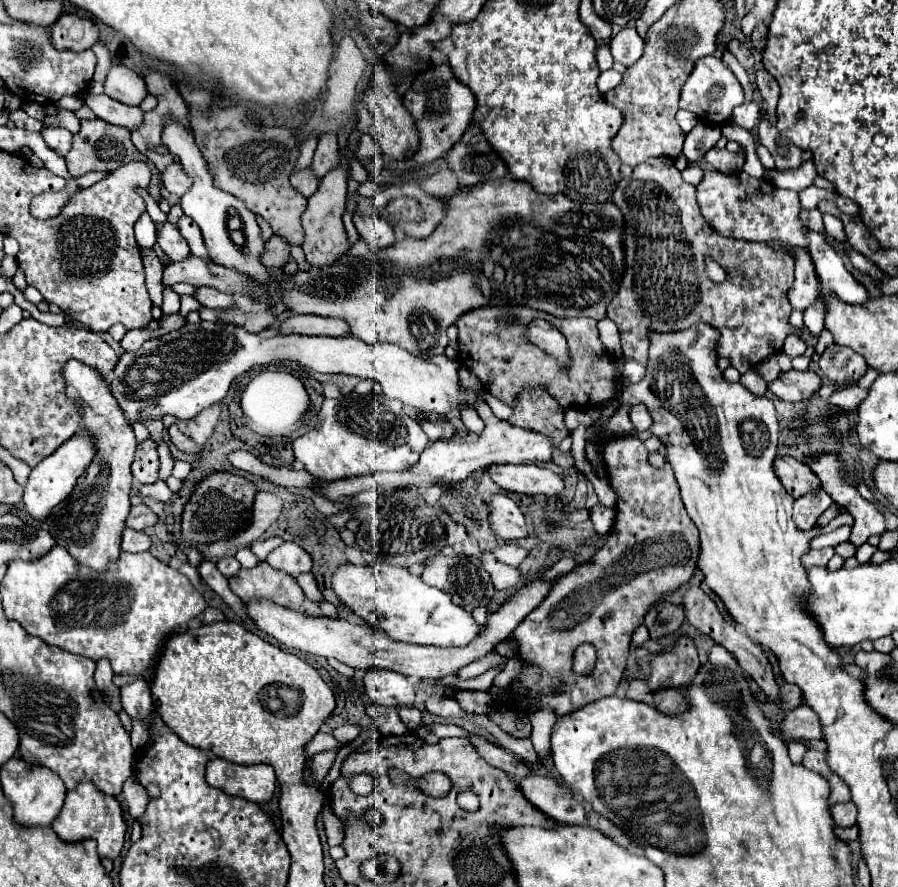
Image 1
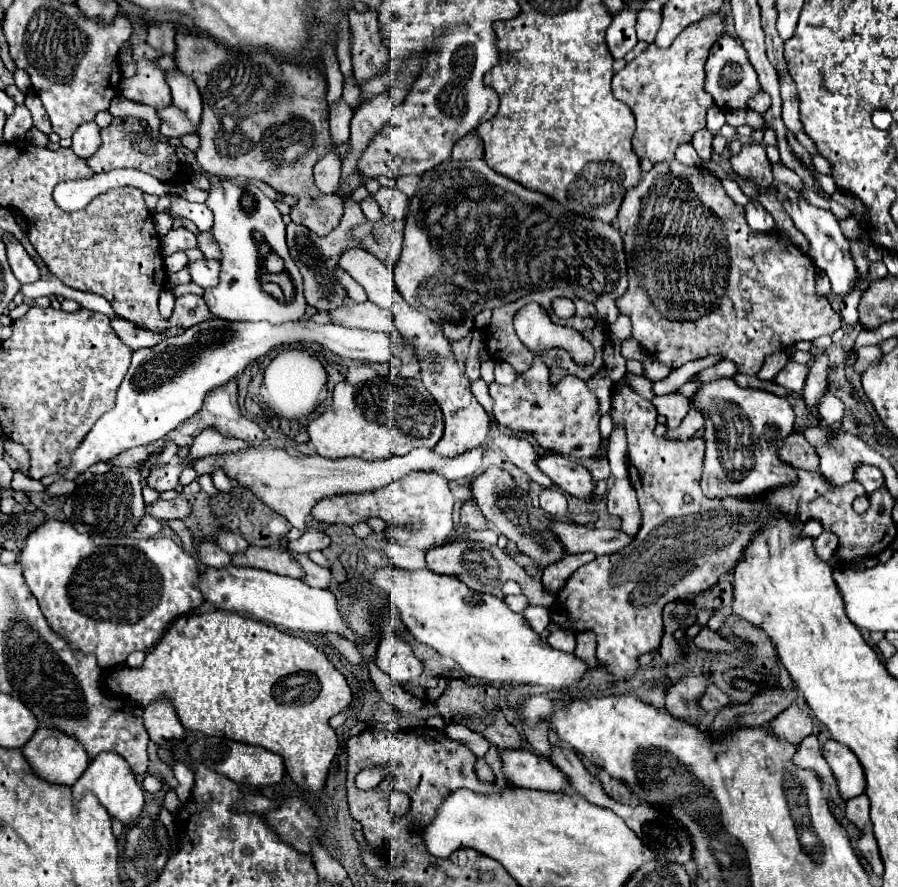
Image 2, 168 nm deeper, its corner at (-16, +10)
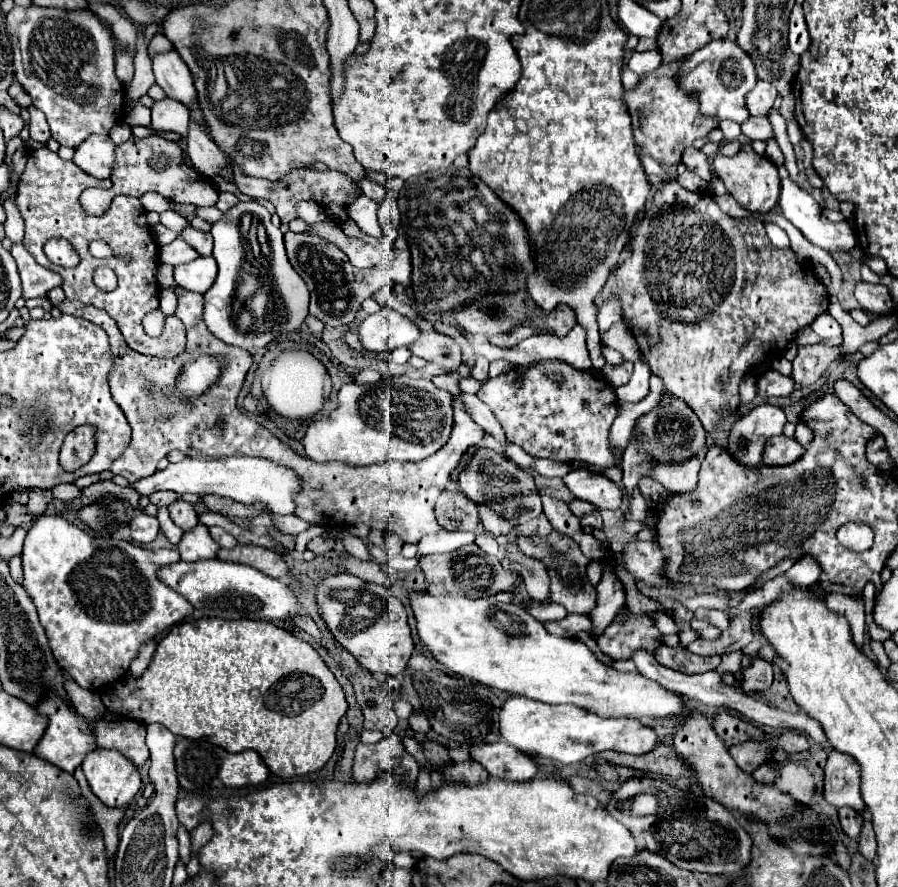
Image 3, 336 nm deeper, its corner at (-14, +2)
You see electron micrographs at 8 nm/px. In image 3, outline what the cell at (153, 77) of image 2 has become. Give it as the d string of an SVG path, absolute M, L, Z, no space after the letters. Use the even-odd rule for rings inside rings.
M162 99L154 101L152 105L152 129L156 131L174 131L174 133L186 133L186 125L190 121L190 113L186 113L186 107L182 107L178 101Z

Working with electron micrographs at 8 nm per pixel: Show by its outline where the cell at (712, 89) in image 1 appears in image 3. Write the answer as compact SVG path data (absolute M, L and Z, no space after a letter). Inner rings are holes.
M716 39L704 45L702 49L694 51L680 69L680 85L688 91L700 93L700 111L704 115L714 115L718 119L732 119L742 123L748 117L746 109L746 93L756 85L754 63L750 55L742 51L730 39Z

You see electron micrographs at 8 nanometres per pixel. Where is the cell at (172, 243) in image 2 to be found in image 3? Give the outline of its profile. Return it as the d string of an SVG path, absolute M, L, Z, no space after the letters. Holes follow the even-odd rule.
M176 237L172 243L162 245L160 253L158 253L160 263L168 263L172 267L188 263L188 261L194 261L196 257L198 257L198 253L186 241L182 241L182 237Z

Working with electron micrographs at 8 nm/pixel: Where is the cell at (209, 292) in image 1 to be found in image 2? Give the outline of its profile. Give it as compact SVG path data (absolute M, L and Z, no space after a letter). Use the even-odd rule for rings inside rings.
M198 259L198 261L190 261L188 263L188 271L190 271L190 277L196 285L200 287L214 287L218 285L218 275L220 275L220 263L218 261L212 261L212 259Z

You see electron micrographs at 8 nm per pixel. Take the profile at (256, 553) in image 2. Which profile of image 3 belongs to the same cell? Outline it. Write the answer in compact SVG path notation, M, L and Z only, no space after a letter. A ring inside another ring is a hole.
M236 545L234 549L220 549L218 559L222 561L232 561L232 563L242 563L248 567L254 567L262 571L268 577L282 579L288 575L288 565L282 559L280 553L266 549L266 547L256 547L256 545Z

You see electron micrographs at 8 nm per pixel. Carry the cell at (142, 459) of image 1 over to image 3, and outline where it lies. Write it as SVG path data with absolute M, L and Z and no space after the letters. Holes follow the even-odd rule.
M156 491L156 493L150 495L150 501L154 505L170 505L176 499L178 499L178 493L174 493L174 491Z

